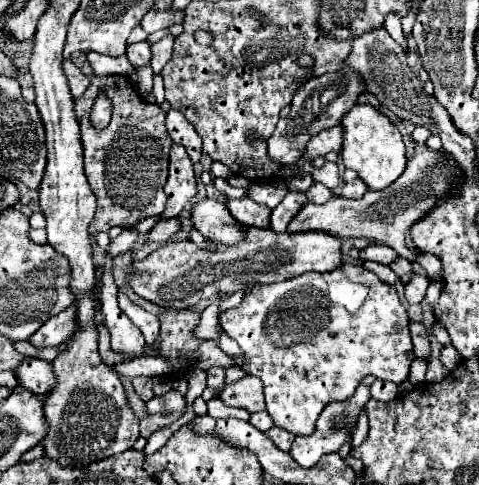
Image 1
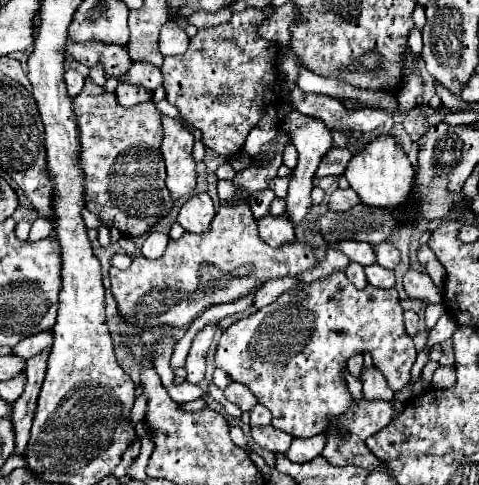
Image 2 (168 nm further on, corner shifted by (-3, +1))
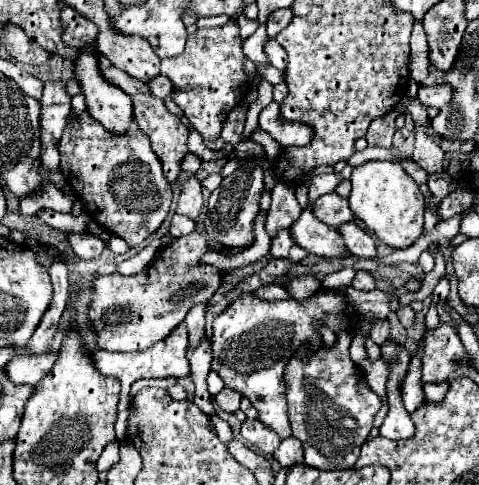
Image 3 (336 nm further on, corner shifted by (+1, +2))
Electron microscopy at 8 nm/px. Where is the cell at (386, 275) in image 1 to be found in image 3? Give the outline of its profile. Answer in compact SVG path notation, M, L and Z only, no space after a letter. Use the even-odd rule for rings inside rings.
M359 270L357 276L353 278L353 284L351 284L351 286L353 286L355 290L365 290L365 292L369 292L369 290L375 288L375 280L373 280L373 276L371 276L369 272Z

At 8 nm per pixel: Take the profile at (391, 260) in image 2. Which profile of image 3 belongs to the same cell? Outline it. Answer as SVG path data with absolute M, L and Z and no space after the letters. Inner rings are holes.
M345 222L345 226L339 226L339 234L343 236L345 248L359 258L373 258L377 254L373 238L361 230L355 222Z

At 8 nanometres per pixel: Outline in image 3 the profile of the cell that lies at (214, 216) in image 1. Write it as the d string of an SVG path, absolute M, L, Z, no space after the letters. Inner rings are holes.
M191 176L183 182L181 186L181 196L179 196L179 206L177 206L177 214L183 214L191 220L195 220L201 214L203 208L203 194L201 194L201 182Z

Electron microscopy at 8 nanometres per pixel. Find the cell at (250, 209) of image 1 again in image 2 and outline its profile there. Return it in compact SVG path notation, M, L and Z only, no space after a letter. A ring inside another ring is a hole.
M267 213L263 219L257 219L257 231L265 243L271 247L279 247L281 243L289 243L295 239L295 227L287 217L273 217Z

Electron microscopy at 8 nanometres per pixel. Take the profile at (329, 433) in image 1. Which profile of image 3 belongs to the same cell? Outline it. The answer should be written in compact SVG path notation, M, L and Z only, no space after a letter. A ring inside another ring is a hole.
M285 438L281 440L279 448L273 452L273 458L281 466L293 466L297 462L303 462L303 446L297 438Z

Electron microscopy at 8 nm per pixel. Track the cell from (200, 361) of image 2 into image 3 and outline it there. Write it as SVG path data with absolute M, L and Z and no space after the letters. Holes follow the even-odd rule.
M197 304L185 316L185 324L189 328L189 346L191 348L197 346L197 342L201 342L201 336L205 332L205 312L207 312L207 304Z

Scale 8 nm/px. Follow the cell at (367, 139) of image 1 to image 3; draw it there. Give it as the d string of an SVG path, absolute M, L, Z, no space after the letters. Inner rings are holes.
M365 162L351 174L349 206L365 226L387 246L403 250L409 248L423 234L425 202L415 180L393 162Z

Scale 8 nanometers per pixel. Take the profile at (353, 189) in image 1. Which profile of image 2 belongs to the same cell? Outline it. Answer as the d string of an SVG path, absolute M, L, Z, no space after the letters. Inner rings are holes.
M347 187L347 189L337 189L331 197L329 197L329 209L331 211L347 211L353 205L359 203L359 195Z

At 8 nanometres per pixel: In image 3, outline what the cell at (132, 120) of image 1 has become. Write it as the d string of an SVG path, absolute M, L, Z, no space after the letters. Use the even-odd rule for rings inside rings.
M87 112L79 114L79 122L81 128L71 130L67 126L59 142L61 172L75 196L87 202L87 214L97 224L125 240L127 246L141 246L159 230L171 206L171 186L163 176L161 162L135 122L127 136L115 136L99 122L93 122Z

